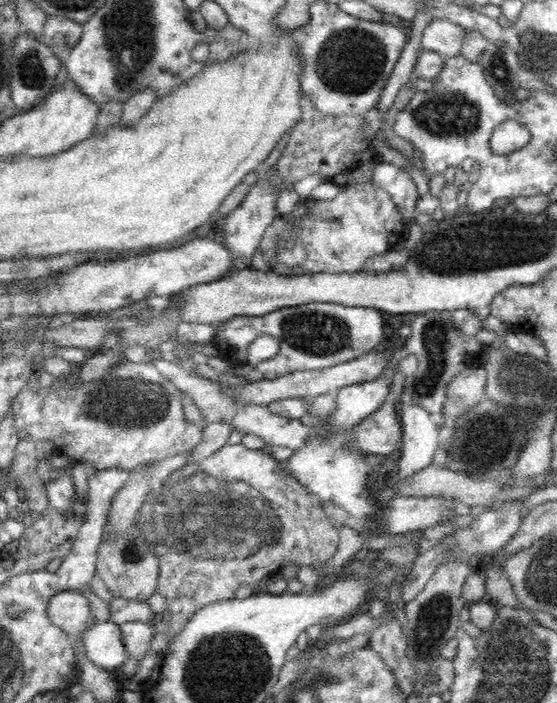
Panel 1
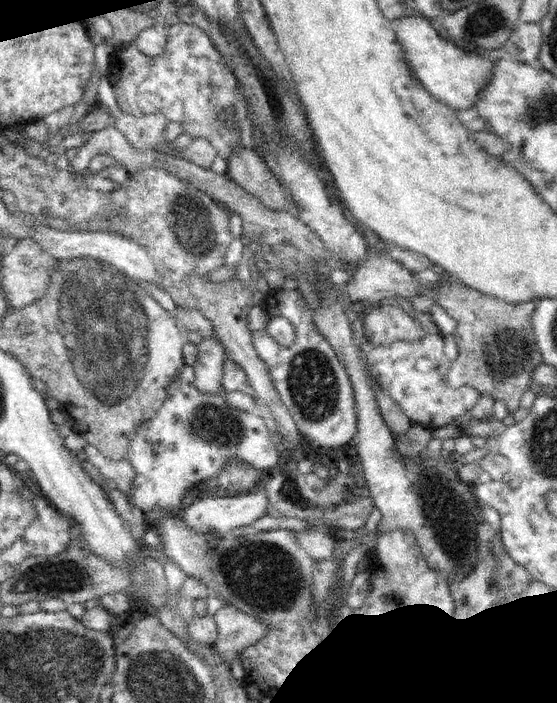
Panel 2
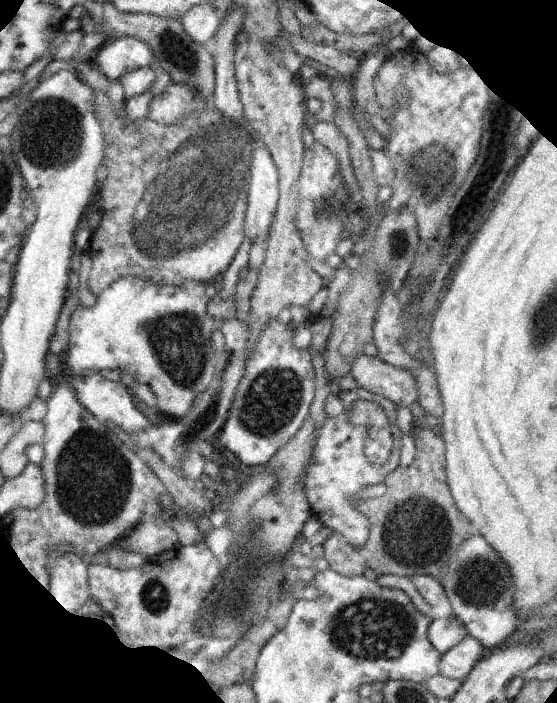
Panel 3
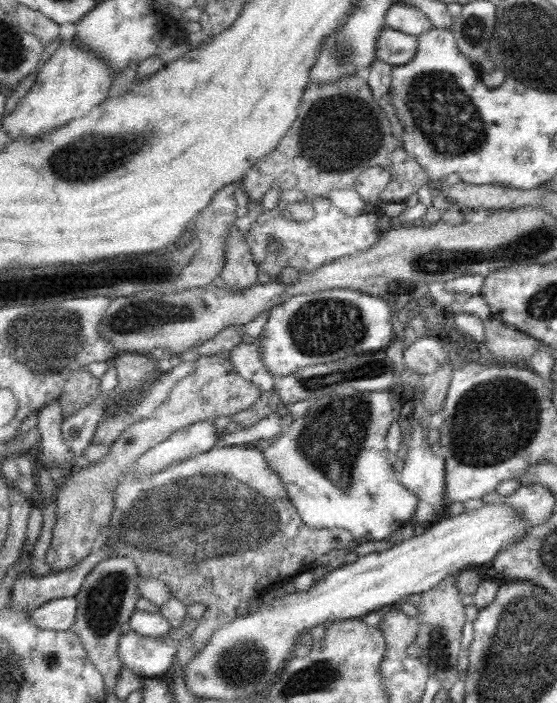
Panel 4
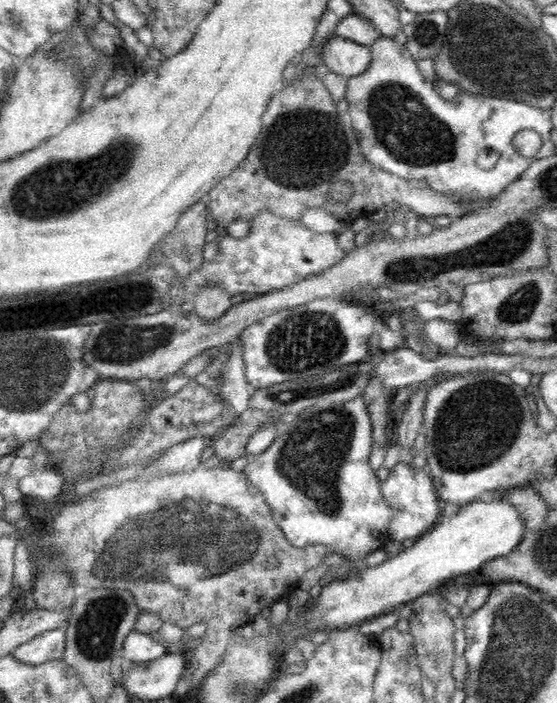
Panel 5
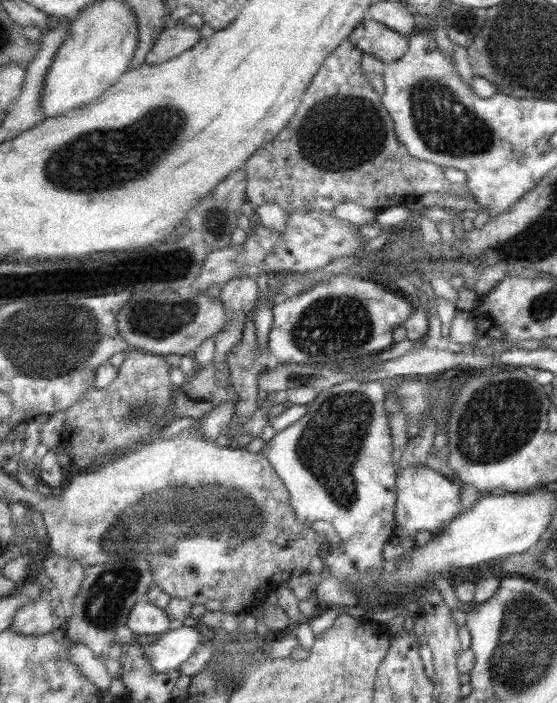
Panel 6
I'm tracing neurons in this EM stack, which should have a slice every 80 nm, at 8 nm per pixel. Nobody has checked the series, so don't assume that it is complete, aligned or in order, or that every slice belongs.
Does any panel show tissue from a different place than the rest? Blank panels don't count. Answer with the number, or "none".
none

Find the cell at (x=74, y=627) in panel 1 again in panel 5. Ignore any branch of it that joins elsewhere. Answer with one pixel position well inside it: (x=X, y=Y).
(x=49, y=647)

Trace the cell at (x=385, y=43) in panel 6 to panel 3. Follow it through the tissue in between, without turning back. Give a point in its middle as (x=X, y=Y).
(x=445, y=633)

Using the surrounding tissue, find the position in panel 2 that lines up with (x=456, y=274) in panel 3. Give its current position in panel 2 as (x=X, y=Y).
(x=326, y=164)

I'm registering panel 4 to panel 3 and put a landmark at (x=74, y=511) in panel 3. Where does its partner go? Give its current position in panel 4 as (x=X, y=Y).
(x=529, y=418)

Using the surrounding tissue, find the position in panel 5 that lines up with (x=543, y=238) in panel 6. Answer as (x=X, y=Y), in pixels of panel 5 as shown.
(x=512, y=241)

